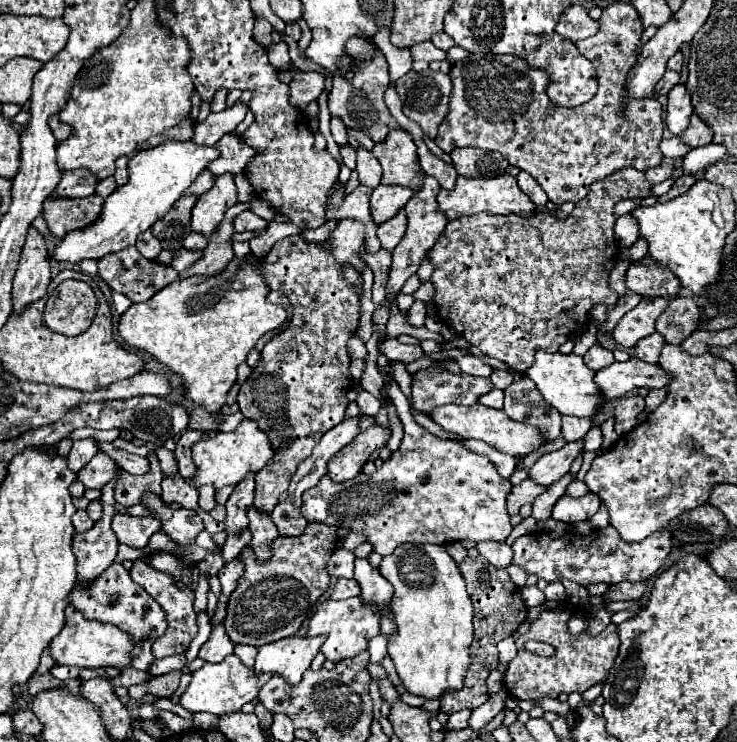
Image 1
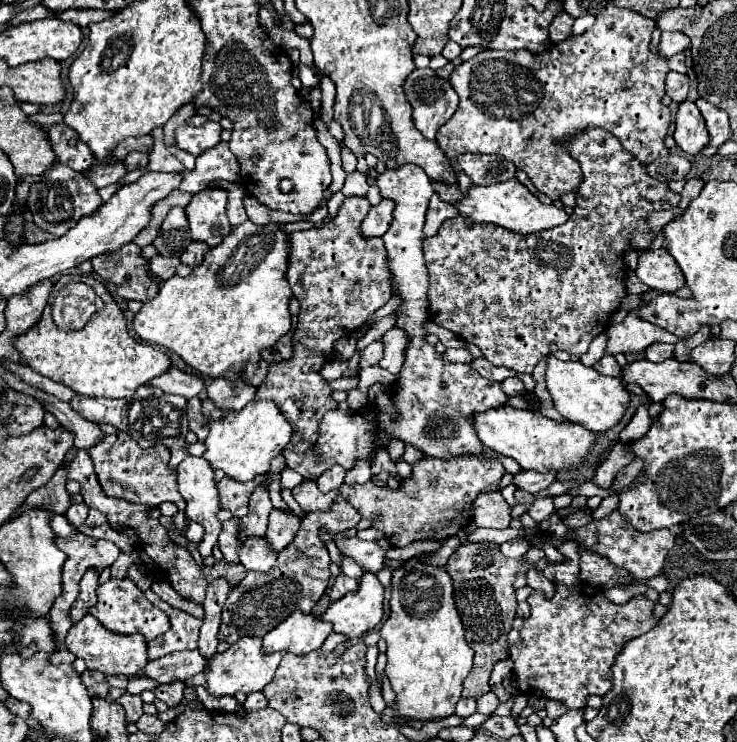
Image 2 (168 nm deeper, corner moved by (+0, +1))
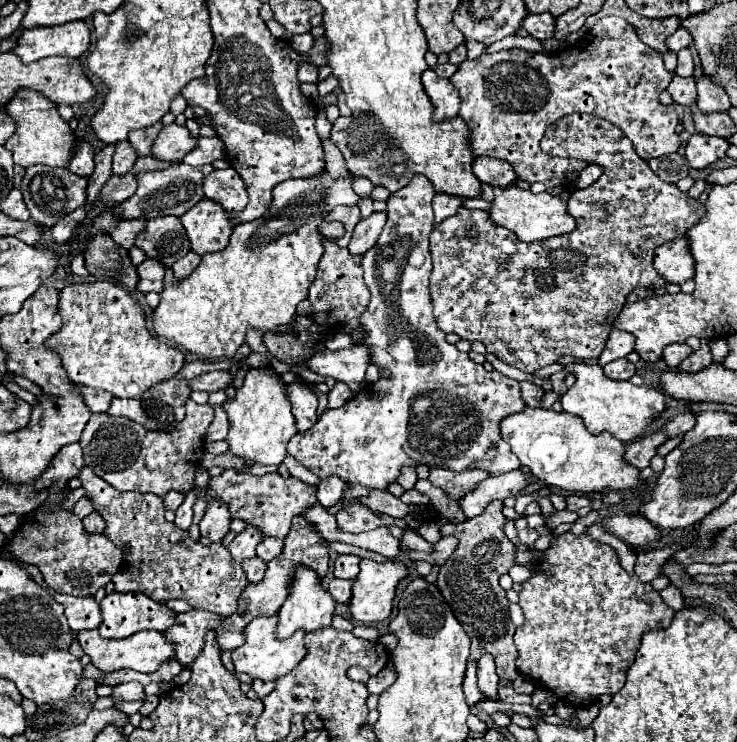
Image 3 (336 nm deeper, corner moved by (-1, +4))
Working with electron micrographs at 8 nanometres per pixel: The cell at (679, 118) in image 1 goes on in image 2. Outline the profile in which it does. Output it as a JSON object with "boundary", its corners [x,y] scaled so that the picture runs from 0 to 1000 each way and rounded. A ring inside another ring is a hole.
{"boundary":[[[927,136],[921,142],[913,185],[919,198],[935,209],[948,209],[951,201],[962,195],[957,163],[951,160],[951,152],[946,150],[946,142],[940,136]]]}

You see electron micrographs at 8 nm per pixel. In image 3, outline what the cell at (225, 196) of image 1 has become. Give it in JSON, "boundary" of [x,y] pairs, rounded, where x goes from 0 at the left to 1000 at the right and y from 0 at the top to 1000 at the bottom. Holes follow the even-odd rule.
{"boundary":[[[274,267],[247,291],[247,302],[258,321],[261,337],[269,342],[296,340],[307,334],[315,313],[315,302],[307,283],[296,280],[290,270],[280,267]]]}

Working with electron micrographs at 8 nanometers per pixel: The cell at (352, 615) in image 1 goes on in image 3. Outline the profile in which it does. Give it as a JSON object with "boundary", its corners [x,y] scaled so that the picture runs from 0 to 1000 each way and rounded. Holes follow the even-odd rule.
{"boundary":[[[488,757],[488,774],[478,790],[472,814],[475,830],[486,841],[518,838],[529,830],[537,787],[551,776],[551,763],[543,757]]]}

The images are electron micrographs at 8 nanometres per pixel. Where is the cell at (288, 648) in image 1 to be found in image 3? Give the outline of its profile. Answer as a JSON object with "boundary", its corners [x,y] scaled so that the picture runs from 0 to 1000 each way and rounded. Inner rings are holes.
{"boundary":[[[404,765],[402,776],[399,776],[399,787],[393,792],[393,803],[388,806],[388,811],[377,822],[374,857],[385,863],[385,860],[393,860],[402,849],[429,852],[429,849],[437,849],[442,844],[448,844],[450,830],[453,830],[453,814],[456,814],[453,806],[437,792],[431,776],[421,765]]]}

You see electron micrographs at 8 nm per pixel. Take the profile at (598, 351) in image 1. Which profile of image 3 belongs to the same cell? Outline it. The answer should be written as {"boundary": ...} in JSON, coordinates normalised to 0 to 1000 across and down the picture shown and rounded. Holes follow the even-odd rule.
{"boundary":[[[849,482],[833,485],[833,488],[828,488],[828,491],[820,493],[820,504],[825,509],[830,509],[830,512],[855,512],[860,507],[860,501],[863,501],[860,491],[852,488]]]}

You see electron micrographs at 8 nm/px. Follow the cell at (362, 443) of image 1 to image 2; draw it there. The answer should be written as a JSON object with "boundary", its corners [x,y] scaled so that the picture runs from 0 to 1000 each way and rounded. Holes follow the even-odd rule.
{"boundary":[[[449,629],[446,635],[441,635],[433,646],[430,646],[430,656],[438,662],[438,664],[446,664],[446,662],[455,662],[465,654],[465,646],[468,646],[468,632],[465,629]]]}

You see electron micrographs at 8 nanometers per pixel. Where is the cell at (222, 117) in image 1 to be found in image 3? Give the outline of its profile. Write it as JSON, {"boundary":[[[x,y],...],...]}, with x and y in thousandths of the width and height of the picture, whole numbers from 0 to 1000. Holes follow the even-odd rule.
{"boundary":[[[231,167],[223,170],[209,189],[206,210],[212,210],[214,216],[247,216],[266,197],[269,186],[263,186],[252,170]]]}

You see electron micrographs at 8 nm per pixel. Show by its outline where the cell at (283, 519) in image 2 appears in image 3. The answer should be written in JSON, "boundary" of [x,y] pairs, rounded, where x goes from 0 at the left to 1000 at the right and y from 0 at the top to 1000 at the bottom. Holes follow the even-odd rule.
{"boundary":[[[361,722],[350,739],[347,739],[347,749],[353,749],[358,757],[366,757],[372,749],[380,749],[383,744],[383,728],[385,725],[374,725],[374,722]]]}

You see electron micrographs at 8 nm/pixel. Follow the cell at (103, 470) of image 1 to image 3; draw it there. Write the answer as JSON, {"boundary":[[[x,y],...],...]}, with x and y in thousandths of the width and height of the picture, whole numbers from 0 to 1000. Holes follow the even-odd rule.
{"boundary":[[[263,539],[252,542],[252,563],[242,571],[239,582],[204,582],[195,574],[147,558],[125,558],[119,566],[109,601],[114,606],[114,623],[149,655],[163,663],[206,663],[212,668],[225,668],[231,660],[255,666],[261,660],[263,633],[274,615],[280,577],[290,566],[290,553]]]}

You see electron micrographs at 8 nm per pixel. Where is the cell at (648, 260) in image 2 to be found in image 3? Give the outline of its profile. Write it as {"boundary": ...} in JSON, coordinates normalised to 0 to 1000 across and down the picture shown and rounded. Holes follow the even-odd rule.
{"boundary":[[[920,318],[890,334],[887,364],[912,383],[925,383],[942,372],[942,350],[934,340],[931,318]]]}

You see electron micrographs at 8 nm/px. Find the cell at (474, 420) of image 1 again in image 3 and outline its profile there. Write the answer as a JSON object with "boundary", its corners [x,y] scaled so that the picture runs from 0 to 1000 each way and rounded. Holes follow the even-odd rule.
{"boundary":[[[714,547],[708,555],[697,561],[687,561],[678,571],[681,593],[692,598],[695,609],[703,615],[708,628],[714,628],[725,642],[730,642],[735,650],[741,650],[746,658],[763,658],[773,663],[817,663],[817,660],[858,660],[868,663],[866,658],[866,639],[868,633],[849,625],[844,620],[847,612],[847,598],[836,593],[833,588],[817,582],[811,588],[801,585],[795,574],[790,571],[790,563],[773,561],[768,555],[752,555],[741,550],[719,550]]]}

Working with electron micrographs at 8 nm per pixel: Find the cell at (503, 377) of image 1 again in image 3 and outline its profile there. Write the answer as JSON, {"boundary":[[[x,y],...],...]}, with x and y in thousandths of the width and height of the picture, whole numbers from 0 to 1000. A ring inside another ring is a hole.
{"boundary":[[[716,512],[706,515],[706,523],[708,523],[708,539],[714,539],[716,547],[733,547],[733,536],[738,531],[738,526]]]}

